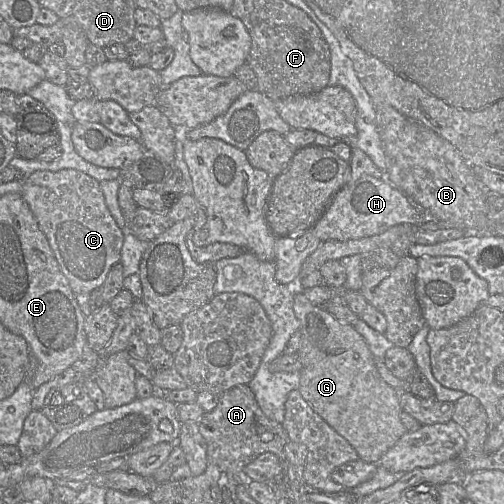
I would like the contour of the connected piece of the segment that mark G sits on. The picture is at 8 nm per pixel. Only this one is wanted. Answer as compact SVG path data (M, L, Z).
M295 289L293 310L300 322L301 339L297 354L302 364L299 382L301 396L350 443L361 460L378 464L380 458L407 432L401 421L400 392L381 378L372 352L353 325L342 323L328 311L313 305L301 289Z

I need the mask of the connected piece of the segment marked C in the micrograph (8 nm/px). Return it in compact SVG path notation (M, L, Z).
M75 169L41 170L24 179L21 195L32 211L40 230L48 239L59 267L74 294L89 294L92 290L101 288L111 267L120 262L124 235L106 206L100 182Z

